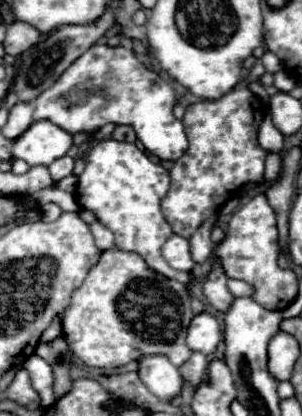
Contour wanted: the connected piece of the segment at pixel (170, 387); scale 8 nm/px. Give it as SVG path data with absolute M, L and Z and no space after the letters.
M142 356L140 362L140 380L146 388L160 400L174 400L182 390L180 370L166 360L166 356Z

